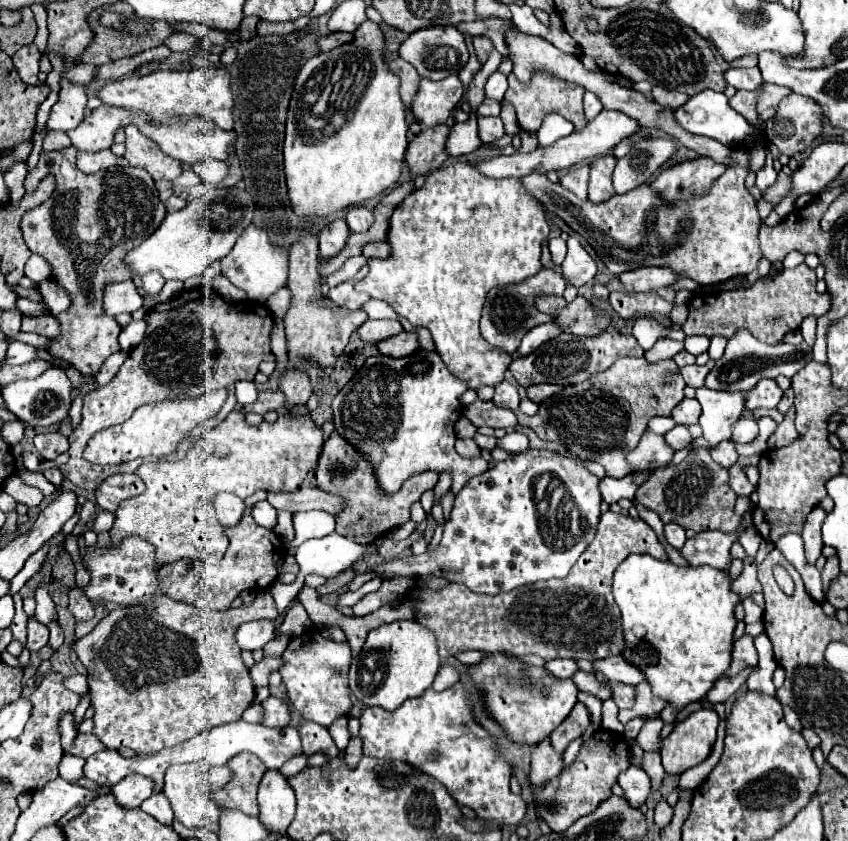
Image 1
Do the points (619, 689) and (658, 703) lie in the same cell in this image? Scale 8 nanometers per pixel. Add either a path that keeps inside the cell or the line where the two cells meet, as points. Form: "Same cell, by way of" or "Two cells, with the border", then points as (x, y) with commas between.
Two cells, with the border (620, 709), (628, 709), (629, 707), (633, 706), (633, 703), (635, 702), (636, 693), (635, 687)

